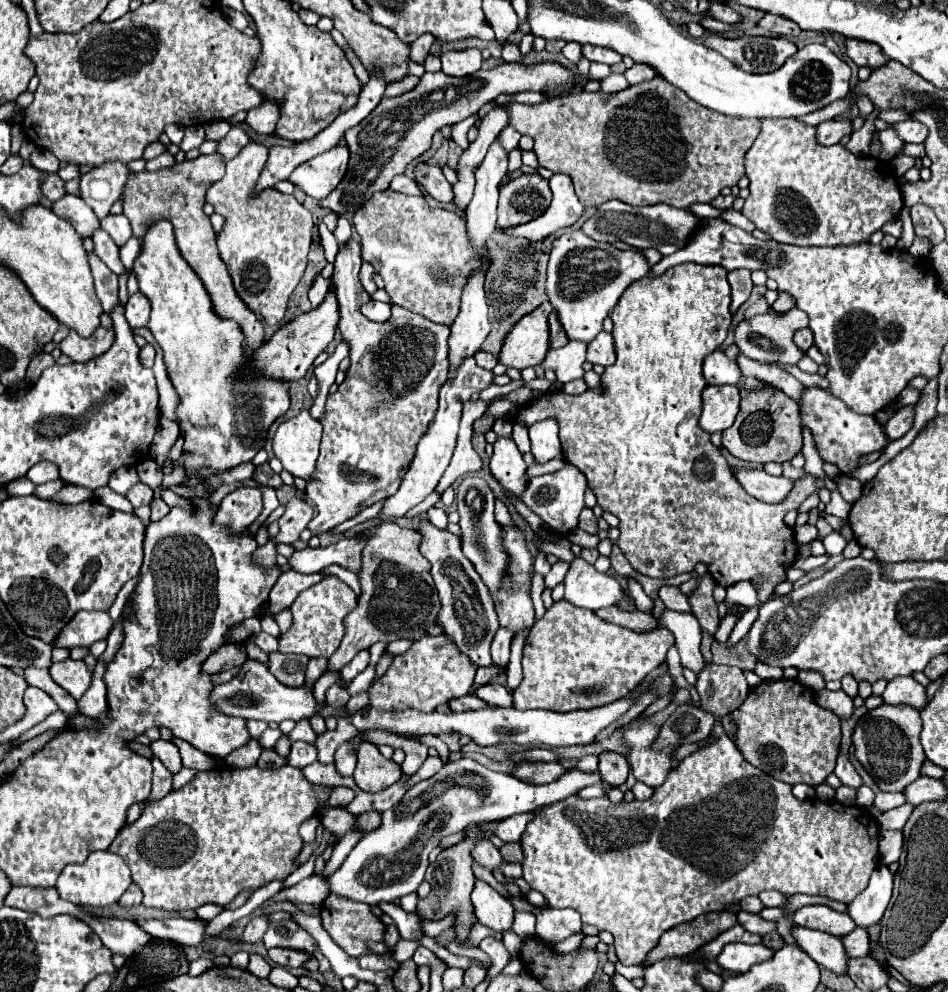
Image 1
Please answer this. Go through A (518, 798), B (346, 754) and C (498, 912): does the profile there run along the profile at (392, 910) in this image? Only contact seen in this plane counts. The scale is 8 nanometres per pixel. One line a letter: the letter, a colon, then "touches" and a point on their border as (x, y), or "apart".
A: touches (385, 901)
B: apart
C: apart

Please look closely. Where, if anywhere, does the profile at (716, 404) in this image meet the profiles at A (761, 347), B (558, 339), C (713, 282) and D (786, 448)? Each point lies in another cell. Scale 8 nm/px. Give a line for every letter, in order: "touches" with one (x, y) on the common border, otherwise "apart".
A: apart
B: apart
C: touches (700, 413)
D: touches (736, 415)

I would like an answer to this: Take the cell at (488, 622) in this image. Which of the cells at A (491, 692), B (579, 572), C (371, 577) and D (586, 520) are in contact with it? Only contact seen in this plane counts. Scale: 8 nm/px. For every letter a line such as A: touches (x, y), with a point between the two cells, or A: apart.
A: apart
B: apart
C: touches (431, 575)
D: apart

